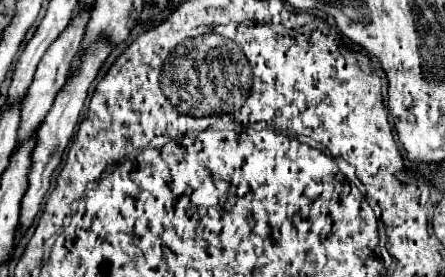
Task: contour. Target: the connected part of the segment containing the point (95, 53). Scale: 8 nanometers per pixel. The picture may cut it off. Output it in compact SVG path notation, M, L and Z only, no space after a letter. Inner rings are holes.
M98 42L98 46L94 46L94 50L90 50L90 54L86 54L86 62L80 66L78 74L74 78L70 78L64 88L60 90L54 106L50 108L46 120L42 122L42 126L38 128L38 134L36 134L36 146L32 150L32 164L30 164L30 172L28 172L28 190L22 198L22 206L20 206L20 228L18 228L18 234L24 236L28 232L28 228L32 226L34 222L34 216L38 214L40 210L40 204L42 204L42 198L44 194L48 192L50 188L50 178L52 178L52 172L56 170L56 166L60 164L62 160L62 154L72 138L72 132L78 124L78 118L80 118L80 110L84 106L84 100L88 96L88 88L90 84L94 82L102 62L106 60L106 56L110 54L110 46L106 46L106 42Z

